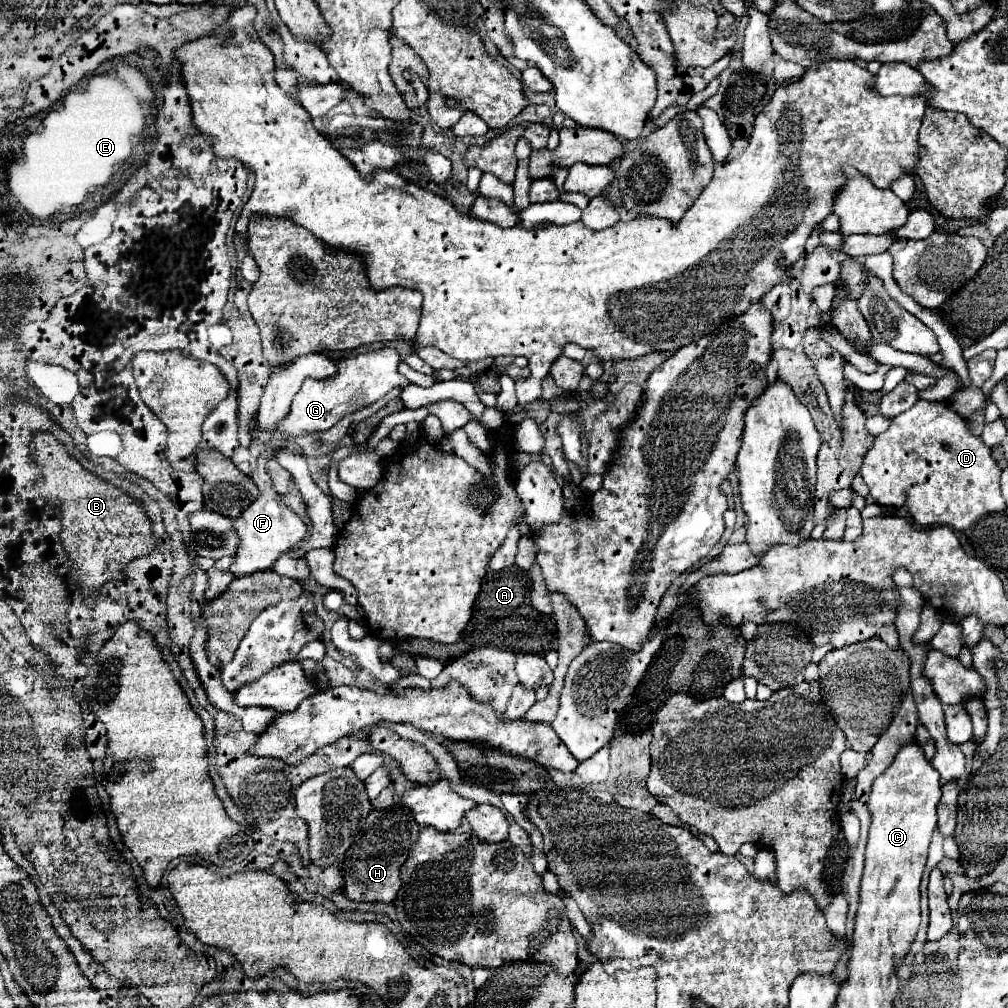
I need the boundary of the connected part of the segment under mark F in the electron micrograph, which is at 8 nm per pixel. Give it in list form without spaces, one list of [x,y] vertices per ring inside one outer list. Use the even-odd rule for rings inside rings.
[[[259,441],[251,443],[251,459],[249,459],[249,479],[257,485],[259,489],[259,497],[241,513],[241,517],[233,519],[233,531],[239,537],[239,545],[235,551],[235,561],[229,567],[229,571],[235,577],[243,577],[243,575],[251,575],[257,569],[265,571],[269,569],[285,551],[289,551],[293,545],[297,545],[299,541],[303,541],[307,527],[301,521],[301,517],[297,517],[297,513],[293,513],[291,509],[287,509],[279,495],[275,493],[269,475],[265,473],[265,461],[269,461],[273,457],[273,451],[265,445],[261,445]]]

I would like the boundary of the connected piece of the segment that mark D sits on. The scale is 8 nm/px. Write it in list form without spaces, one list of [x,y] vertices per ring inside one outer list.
[[[919,399],[911,409],[899,413],[891,427],[875,437],[873,447],[865,455],[861,465],[861,477],[869,487],[871,497],[879,505],[887,507],[905,507],[915,523],[923,527],[951,527],[963,531],[973,525],[977,519],[1005,511],[1005,501],[999,491],[1001,469],[991,457],[991,449],[985,443],[967,431],[967,423],[959,417],[947,401],[923,401]]]

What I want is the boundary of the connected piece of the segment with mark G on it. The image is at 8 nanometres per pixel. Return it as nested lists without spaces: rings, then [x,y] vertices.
[[[389,347],[371,351],[371,353],[359,353],[347,359],[339,359],[337,361],[339,373],[335,377],[323,379],[323,381],[307,379],[301,385],[299,393],[291,401],[289,415],[277,423],[277,431],[285,433],[291,439],[327,431],[337,421],[341,421],[345,415],[351,415],[367,407],[369,403],[375,403],[377,399],[387,395],[393,387],[407,387],[409,379],[399,375],[397,363],[399,363],[399,353]]]

